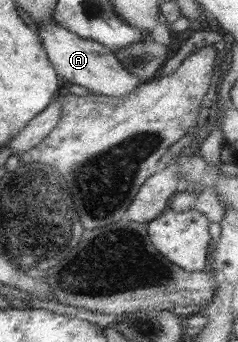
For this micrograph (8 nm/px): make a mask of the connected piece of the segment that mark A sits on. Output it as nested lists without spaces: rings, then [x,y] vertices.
[[[35,22],[35,25],[46,48],[46,56],[50,58],[50,64],[58,70],[58,75],[63,77],[67,85],[85,87],[104,96],[121,97],[135,91],[142,84],[140,79],[135,78],[135,75],[121,65],[111,49],[99,42],[79,37],[55,22]]]

